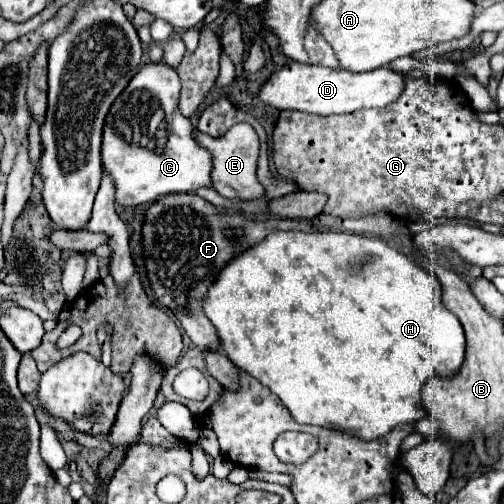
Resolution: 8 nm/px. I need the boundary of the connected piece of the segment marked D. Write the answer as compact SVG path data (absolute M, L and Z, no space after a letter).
M290 63L274 71L274 75L260 89L260 99L276 109L296 109L314 115L334 115L334 113L354 113L370 107L386 107L394 103L402 91L404 91L404 75L388 67L380 67L368 73L352 73L346 69Z

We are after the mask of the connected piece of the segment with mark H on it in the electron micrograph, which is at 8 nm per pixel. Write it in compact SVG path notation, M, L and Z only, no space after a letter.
M332 231L270 233L270 237L260 241L256 249L248 249L248 253L242 253L236 261L232 261L232 265L224 267L224 273L220 273L220 277L212 283L212 289L208 291L208 297L204 299L204 313L212 321L212 325L218 329L218 337L222 341L222 349L226 357L238 369L246 371L250 377L258 379L272 393L276 393L296 423L344 431L360 441L378 439L400 423L424 419L424 411L418 405L420 405L420 397L422 397L422 389L426 381L430 377L452 377L464 361L464 331L462 331L458 317L452 315L442 305L442 285L438 277L378 237L366 237L366 235L356 235L356 233L332 233Z

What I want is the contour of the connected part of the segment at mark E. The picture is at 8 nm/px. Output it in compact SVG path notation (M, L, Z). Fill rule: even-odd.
M248 123L234 125L224 137L218 137L218 139L212 139L212 137L196 131L196 139L200 141L202 147L206 147L212 153L214 189L222 197L252 201L252 199L260 199L260 197L266 195L264 187L256 179L256 161L258 161L258 145L260 143L258 143L258 137L254 133L254 129Z

